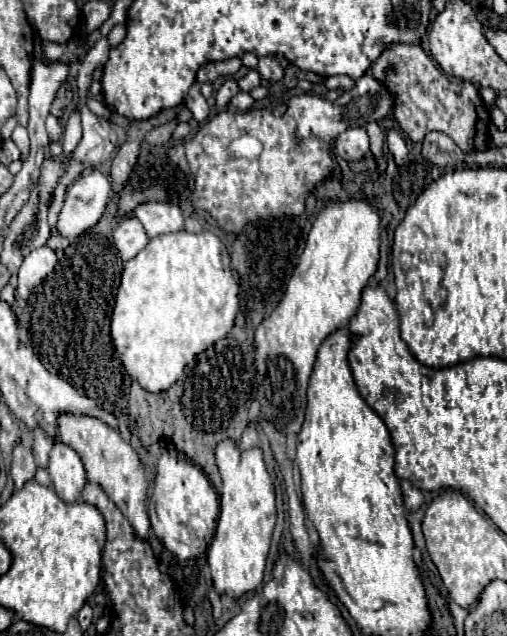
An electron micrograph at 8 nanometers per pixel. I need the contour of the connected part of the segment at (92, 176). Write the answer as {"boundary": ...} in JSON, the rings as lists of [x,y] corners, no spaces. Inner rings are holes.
{"boundary":[[[98,170],[82,174],[80,180],[70,184],[66,190],[66,202],[58,214],[56,232],[62,236],[80,236],[100,220],[108,198],[108,176]]]}

